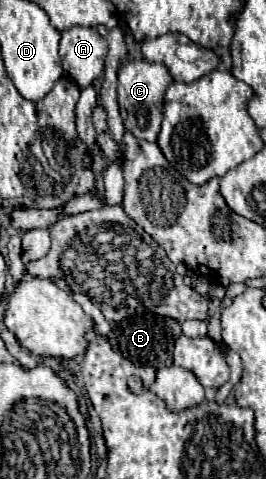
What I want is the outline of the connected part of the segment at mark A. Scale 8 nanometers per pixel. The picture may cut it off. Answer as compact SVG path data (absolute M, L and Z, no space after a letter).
M72 26L62 32L58 52L68 78L86 88L104 72L108 44L94 28Z

